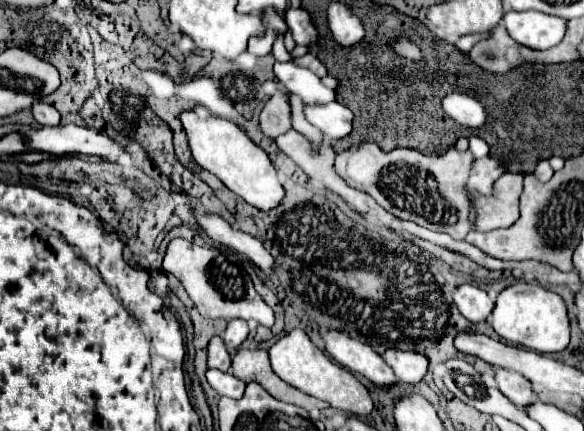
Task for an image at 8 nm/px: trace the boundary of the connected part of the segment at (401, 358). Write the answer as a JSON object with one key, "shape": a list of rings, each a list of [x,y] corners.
{"shape":[[[388,348],[384,352],[384,360],[394,370],[398,382],[404,384],[418,384],[428,370],[428,358],[418,352]]]}

